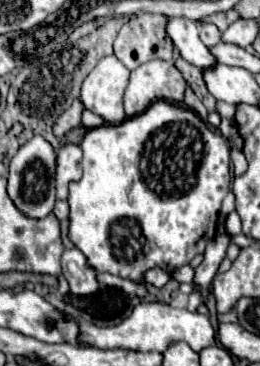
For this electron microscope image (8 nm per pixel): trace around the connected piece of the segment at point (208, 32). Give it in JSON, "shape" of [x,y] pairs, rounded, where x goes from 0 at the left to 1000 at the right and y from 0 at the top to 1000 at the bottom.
{"shape":[[[777,63],[769,68],[769,107],[800,123],[800,128],[823,128],[831,117],[846,117],[846,85],[823,63]]]}

